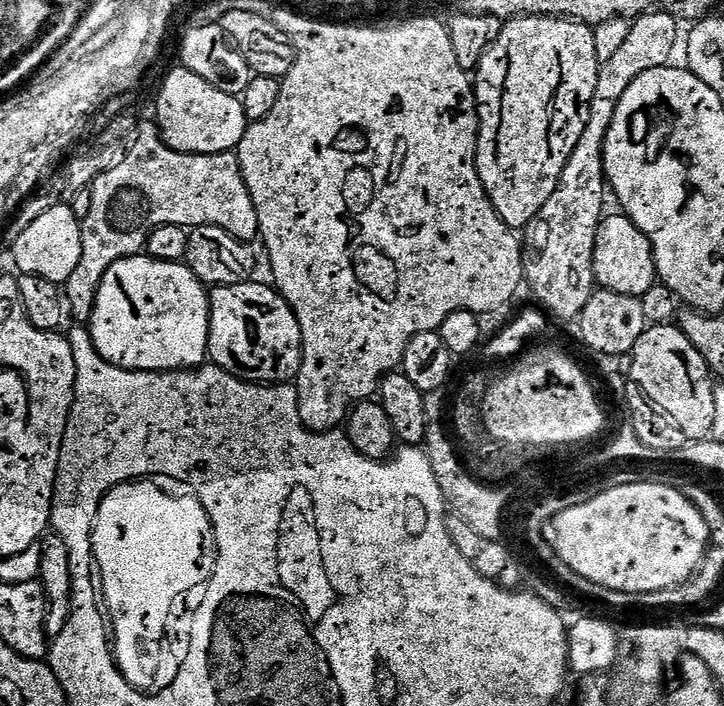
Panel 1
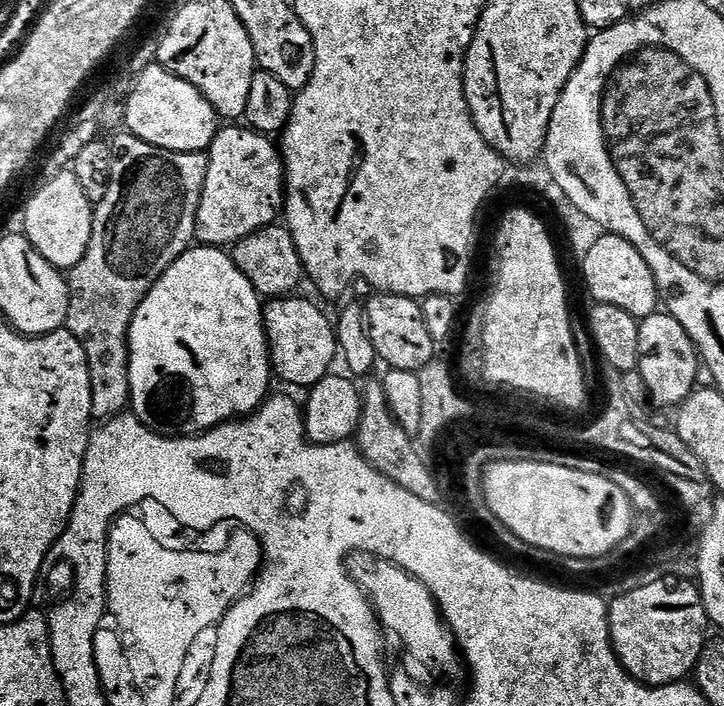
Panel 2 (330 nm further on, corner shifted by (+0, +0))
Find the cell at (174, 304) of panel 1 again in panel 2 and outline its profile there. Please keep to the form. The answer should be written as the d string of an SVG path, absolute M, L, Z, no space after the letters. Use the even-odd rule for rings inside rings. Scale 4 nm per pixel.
M195 247L185 250L142 298L128 331L131 411L146 427L166 436L198 436L219 424L251 416L268 399L268 387L274 381L260 293L223 247Z

